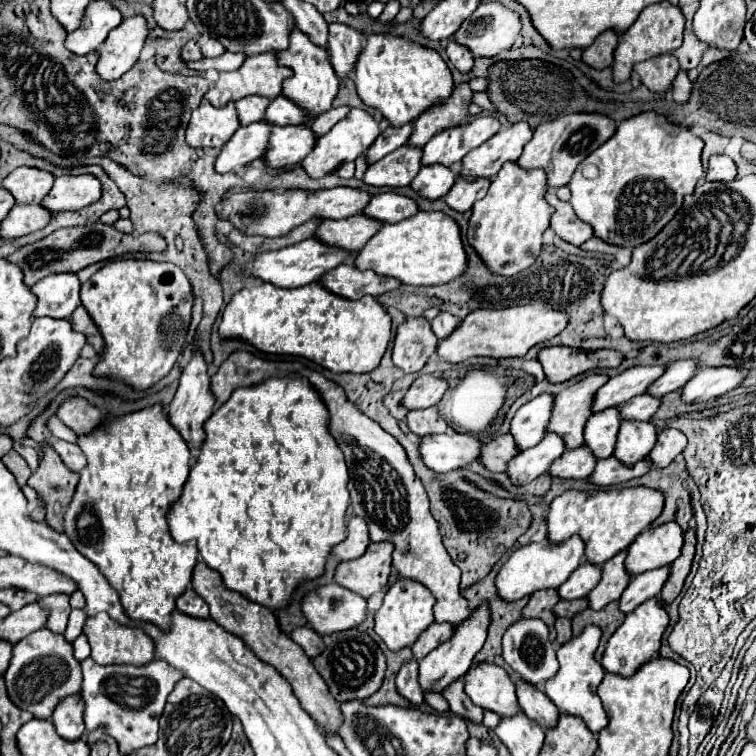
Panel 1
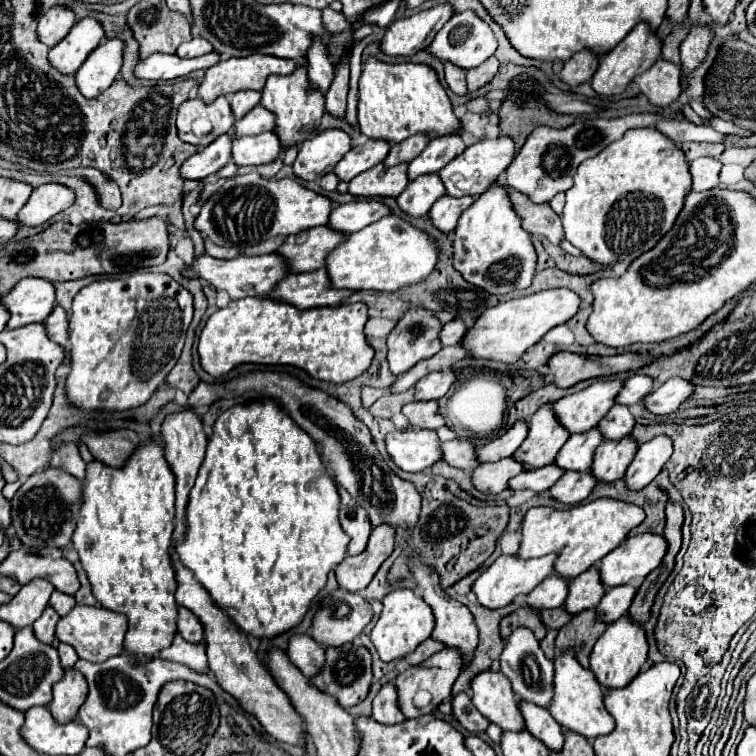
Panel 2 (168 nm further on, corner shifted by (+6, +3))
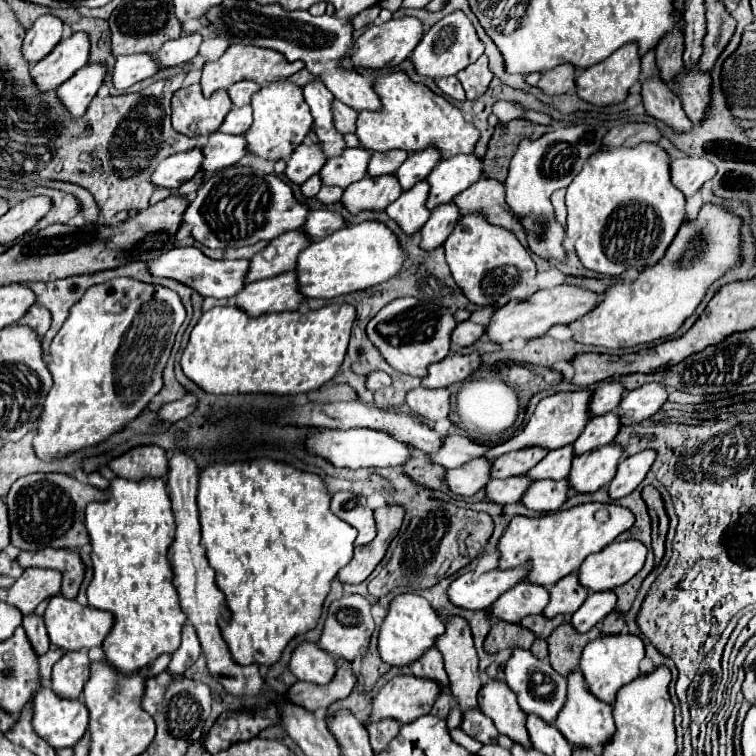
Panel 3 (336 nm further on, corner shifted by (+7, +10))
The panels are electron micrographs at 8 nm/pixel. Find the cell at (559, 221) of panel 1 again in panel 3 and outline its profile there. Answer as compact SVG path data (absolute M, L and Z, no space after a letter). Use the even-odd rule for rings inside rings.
M482 177L474 185L470 185L466 191L456 195L454 203L460 207L462 215L468 215L474 211L484 211L488 215L488 221L492 221L494 225L504 225L510 231L522 227L520 221L516 221L516 217L512 217L512 213L506 205L504 183L500 183L500 181Z

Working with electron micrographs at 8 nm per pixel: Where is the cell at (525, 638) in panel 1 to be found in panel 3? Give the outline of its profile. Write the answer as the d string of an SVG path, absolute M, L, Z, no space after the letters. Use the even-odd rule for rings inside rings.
M512 647L512 655L504 665L502 677L510 685L510 689L518 695L518 705L524 709L524 713L536 713L548 723L552 723L556 719L556 715L562 709L564 699L566 699L566 677L556 673L552 669L552 665L534 657L534 653L530 649Z

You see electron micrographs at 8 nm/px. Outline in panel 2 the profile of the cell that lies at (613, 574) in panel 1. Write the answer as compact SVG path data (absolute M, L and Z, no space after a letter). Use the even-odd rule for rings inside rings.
M589 568L577 578L569 580L569 594L563 608L569 614L579 614L587 608L595 608L603 594L605 588L601 588L601 580L597 580L597 568Z

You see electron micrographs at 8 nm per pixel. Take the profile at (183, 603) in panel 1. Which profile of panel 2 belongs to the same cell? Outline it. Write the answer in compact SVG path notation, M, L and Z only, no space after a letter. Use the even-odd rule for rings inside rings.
M179 608L179 620L177 620L177 632L187 640L187 642L195 642L201 644L203 636L201 636L201 622L193 616L193 612L185 612L183 608Z

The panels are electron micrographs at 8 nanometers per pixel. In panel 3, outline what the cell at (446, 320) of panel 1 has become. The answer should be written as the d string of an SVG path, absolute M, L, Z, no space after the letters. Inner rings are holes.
M462 321L456 325L456 329L452 331L452 345L454 347L464 347L464 345L472 345L476 339L480 339L484 335L484 325L476 325L472 321Z

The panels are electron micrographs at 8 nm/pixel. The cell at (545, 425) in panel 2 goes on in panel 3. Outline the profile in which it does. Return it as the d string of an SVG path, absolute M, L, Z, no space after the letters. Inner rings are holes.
M540 447L504 453L504 457L498 457L496 461L492 461L492 477L504 479L504 477L528 473L542 457L546 457L546 453L548 449L540 449Z

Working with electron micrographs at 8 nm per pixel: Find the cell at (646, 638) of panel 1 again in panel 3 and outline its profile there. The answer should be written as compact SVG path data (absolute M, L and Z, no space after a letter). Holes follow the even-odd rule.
M618 633L618 635L602 635L596 641L590 641L584 647L582 659L580 659L580 671L586 677L586 683L590 687L590 691L606 703L614 703L616 691L634 681L640 675L638 663L644 659L644 643L638 635L630 635L630 633Z

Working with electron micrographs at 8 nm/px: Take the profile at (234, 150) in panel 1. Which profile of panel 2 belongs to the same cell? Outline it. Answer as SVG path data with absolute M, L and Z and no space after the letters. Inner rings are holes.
M227 134L219 136L213 144L205 146L197 154L189 156L189 160L185 160L181 164L179 176L183 180L203 180L209 174L215 174L227 162L231 162L231 142L233 142L231 136L227 136Z

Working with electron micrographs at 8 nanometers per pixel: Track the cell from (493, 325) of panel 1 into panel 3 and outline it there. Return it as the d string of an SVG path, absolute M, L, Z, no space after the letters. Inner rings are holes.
M558 285L558 287L552 287L552 289L542 289L542 291L536 291L532 297L528 297L526 301L508 301L508 305L502 305L500 309L496 309L484 335L492 343L498 343L498 345L508 343L514 337L534 339L534 337L544 335L556 323L568 325L568 323L580 319L598 301L600 299L598 299L596 293L592 293L588 289L582 289L582 287L574 287L574 285Z

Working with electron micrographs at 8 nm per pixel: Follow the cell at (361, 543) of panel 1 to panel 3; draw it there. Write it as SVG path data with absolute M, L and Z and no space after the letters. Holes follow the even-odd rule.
M352 491L334 493L332 495L332 511L358 531L354 545L366 545L376 537L372 509L366 505L364 495L356 495Z

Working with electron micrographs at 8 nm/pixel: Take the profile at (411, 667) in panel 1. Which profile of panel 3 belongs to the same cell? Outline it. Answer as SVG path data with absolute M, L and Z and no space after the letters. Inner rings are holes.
M378 721L372 725L366 725L366 729L370 733L370 745L378 753L378 751L386 749L388 743L396 737L396 733L400 729L400 721Z

